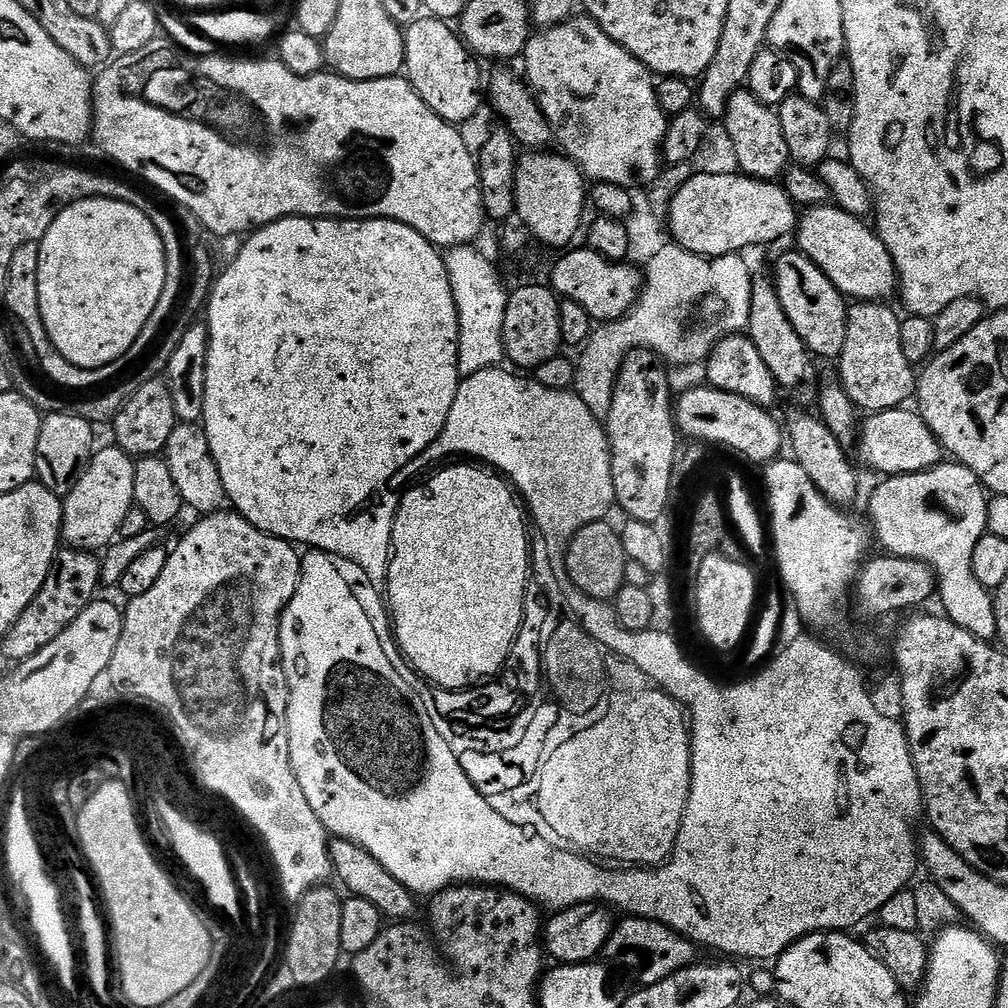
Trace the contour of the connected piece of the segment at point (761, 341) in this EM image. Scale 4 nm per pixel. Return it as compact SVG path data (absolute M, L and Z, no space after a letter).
M764 272L751 273L748 289L750 290L750 318L746 329L748 339L754 342L762 362L766 362L777 389L783 395L785 392L796 403L794 405L804 410L811 409L818 400L816 368L812 365L814 357L802 342L802 338L798 338L798 330L790 326L786 310L782 310L782 304L778 302L776 294L775 279L769 273L768 276Z

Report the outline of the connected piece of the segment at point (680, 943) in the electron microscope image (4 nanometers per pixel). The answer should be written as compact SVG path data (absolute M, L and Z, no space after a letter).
M628 916L621 924L619 921L613 927L602 956L609 965L617 964L620 968L629 968L630 971L636 972L637 978L641 980L639 983L647 986L657 984L670 974L697 963L696 952L697 945L681 936L679 932L675 932L670 926L641 916Z

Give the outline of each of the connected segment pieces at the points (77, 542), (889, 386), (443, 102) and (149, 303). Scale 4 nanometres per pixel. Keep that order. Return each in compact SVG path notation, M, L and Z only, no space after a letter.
M119 446L104 448L93 455L78 483L62 500L62 540L81 550L104 550L120 536L120 527L135 505L134 470L136 460Z
M856 302L848 308L846 342L838 357L840 387L846 390L857 409L865 408L868 414L901 407L918 384L914 365L902 354L901 317L895 316L888 306L884 302Z
M421 15L419 20L407 25L404 33L403 75L412 88L447 124L461 126L482 108L482 80L477 57L469 52L467 44L460 39L457 29L447 20Z
M90 198L79 200L66 206L54 218L50 230L39 240L40 257L38 258L38 306L42 314L42 322L50 342L75 368L98 368L116 361L123 361L128 356L130 346L142 334L142 326L154 314L154 306L158 306L158 298L162 298L162 286L166 286L166 250L162 250L162 238L158 238L158 230L154 230L154 222L142 214L142 210L135 204L127 204L121 200L107 200L106 198Z

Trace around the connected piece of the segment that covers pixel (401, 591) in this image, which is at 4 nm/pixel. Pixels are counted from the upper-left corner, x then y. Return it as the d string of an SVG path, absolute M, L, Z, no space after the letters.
M458 468L456 472L444 472L444 476L437 476L428 484L428 488L420 488L420 492L412 492L408 499L397 503L395 521L392 523L392 555L389 559L392 568L392 602L396 604L396 622L400 624L400 641L407 648L409 659L419 664L428 676L441 684L460 687L476 676L487 672L494 672L499 668L508 645L511 645L512 633L519 624L520 599L524 586L524 534L520 528L519 512L512 504L511 496L505 492L504 485L497 483L497 479L484 476L472 469Z

